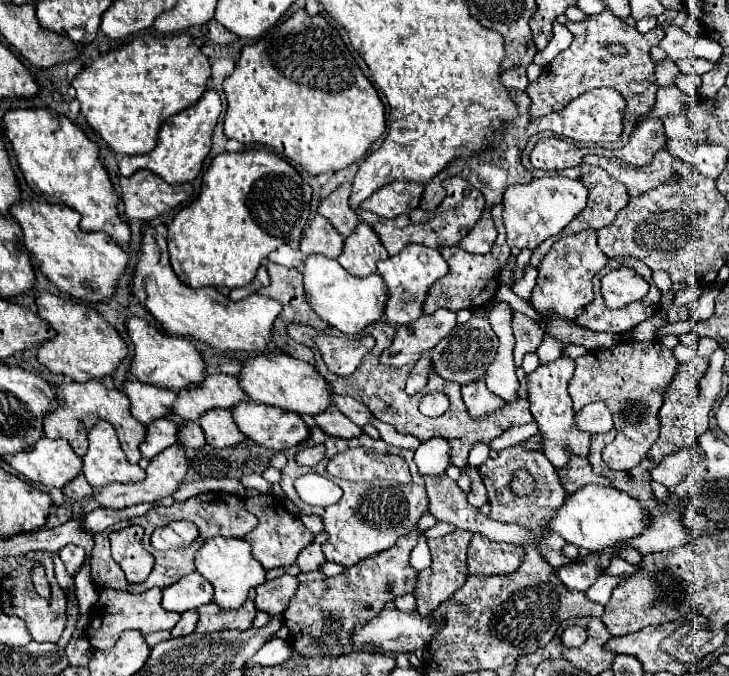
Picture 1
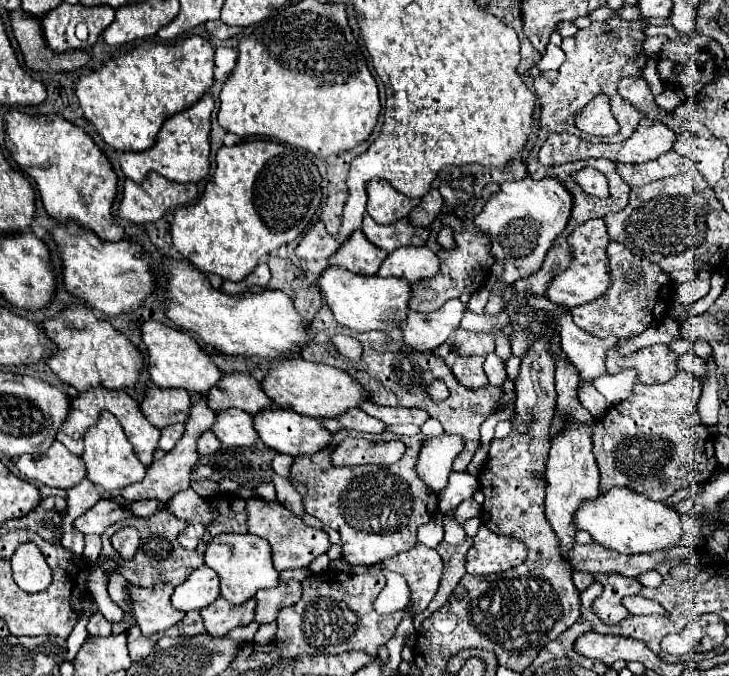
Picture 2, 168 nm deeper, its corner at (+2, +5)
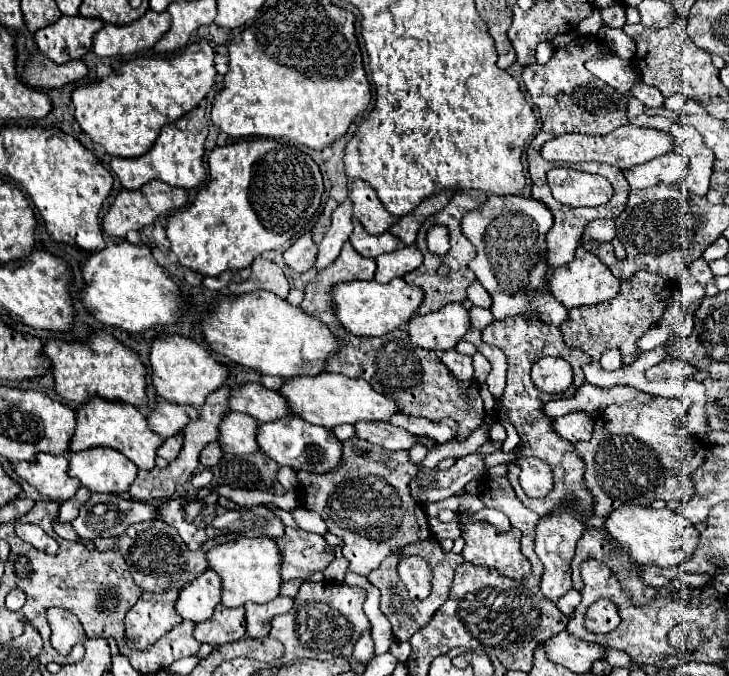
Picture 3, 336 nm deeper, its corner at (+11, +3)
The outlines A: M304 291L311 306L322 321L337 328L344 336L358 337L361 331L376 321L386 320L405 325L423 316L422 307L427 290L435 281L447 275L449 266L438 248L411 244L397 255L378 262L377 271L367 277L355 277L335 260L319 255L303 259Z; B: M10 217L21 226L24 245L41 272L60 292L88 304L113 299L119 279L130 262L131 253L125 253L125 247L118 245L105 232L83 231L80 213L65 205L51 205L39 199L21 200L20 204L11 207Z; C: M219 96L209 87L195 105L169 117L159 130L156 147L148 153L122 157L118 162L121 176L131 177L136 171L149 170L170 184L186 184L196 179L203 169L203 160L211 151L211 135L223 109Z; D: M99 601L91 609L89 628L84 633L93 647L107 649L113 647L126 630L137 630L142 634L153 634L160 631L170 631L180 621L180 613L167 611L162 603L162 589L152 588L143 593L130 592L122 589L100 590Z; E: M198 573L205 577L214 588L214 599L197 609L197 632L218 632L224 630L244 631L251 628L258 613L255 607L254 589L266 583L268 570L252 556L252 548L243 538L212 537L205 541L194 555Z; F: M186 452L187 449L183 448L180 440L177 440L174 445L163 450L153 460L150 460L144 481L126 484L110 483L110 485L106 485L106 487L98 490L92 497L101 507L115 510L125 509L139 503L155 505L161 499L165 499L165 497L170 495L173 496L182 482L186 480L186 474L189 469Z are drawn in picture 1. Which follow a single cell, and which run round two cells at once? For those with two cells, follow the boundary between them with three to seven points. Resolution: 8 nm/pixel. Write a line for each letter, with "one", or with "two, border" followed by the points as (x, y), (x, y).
A: two, border (377, 274), (388, 289), (384, 319)
B: one
C: one
D: one
E: two, border (253, 589), (248, 592), (246, 599), (234, 609), (222, 607), (212, 600)
F: one

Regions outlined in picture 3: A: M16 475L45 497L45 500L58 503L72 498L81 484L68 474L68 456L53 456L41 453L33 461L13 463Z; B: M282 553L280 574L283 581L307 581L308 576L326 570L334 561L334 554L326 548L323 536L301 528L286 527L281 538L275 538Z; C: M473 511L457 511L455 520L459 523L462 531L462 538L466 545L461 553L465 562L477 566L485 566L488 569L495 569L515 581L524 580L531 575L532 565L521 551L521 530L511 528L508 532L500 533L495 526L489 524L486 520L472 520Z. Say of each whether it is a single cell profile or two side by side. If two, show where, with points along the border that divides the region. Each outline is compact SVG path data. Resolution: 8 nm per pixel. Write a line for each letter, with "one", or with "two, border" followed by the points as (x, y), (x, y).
A: one
B: one
C: one

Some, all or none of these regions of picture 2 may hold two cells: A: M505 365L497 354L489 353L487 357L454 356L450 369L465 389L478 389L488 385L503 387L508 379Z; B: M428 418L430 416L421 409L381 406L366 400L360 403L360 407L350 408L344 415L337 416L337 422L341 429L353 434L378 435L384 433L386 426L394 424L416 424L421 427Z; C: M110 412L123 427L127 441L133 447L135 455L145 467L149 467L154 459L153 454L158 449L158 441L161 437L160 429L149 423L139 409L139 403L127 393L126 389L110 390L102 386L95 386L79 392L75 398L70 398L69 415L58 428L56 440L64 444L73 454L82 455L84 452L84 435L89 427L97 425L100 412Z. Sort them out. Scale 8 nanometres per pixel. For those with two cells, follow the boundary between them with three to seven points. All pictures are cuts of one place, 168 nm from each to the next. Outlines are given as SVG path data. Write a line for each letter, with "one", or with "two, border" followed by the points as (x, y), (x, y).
A: two, border (485, 357), (482, 368), (489, 384)
B: two, border (359, 408), (373, 417), (386, 425)
C: one

